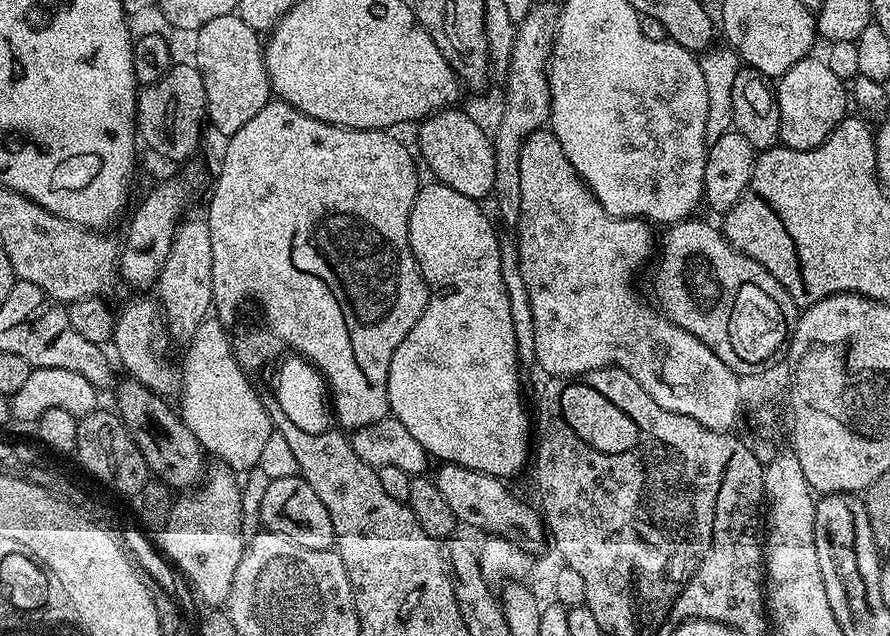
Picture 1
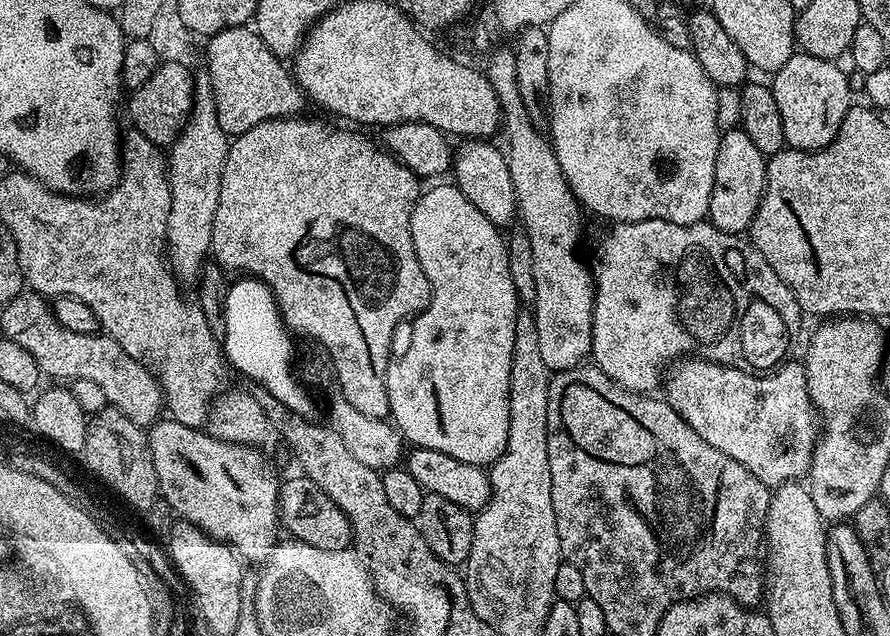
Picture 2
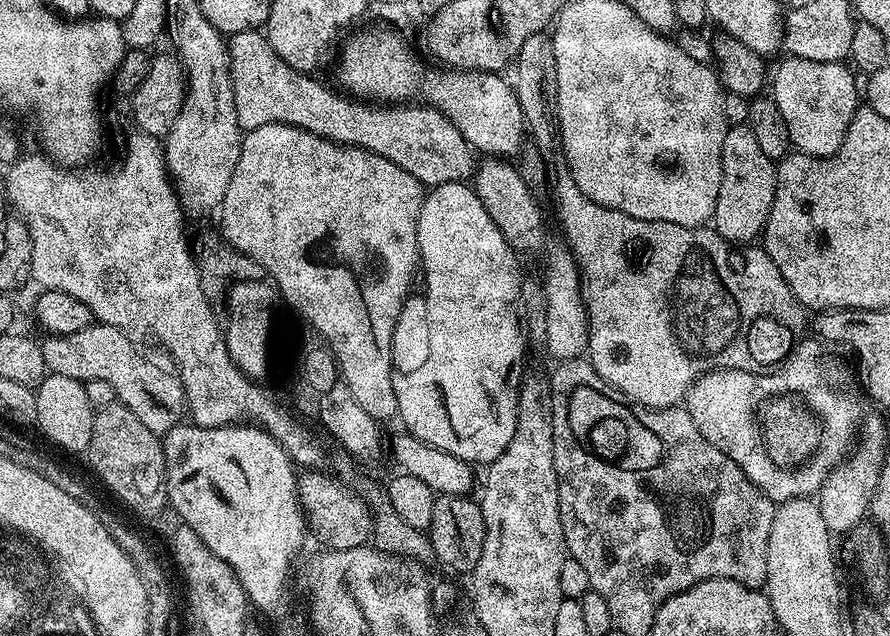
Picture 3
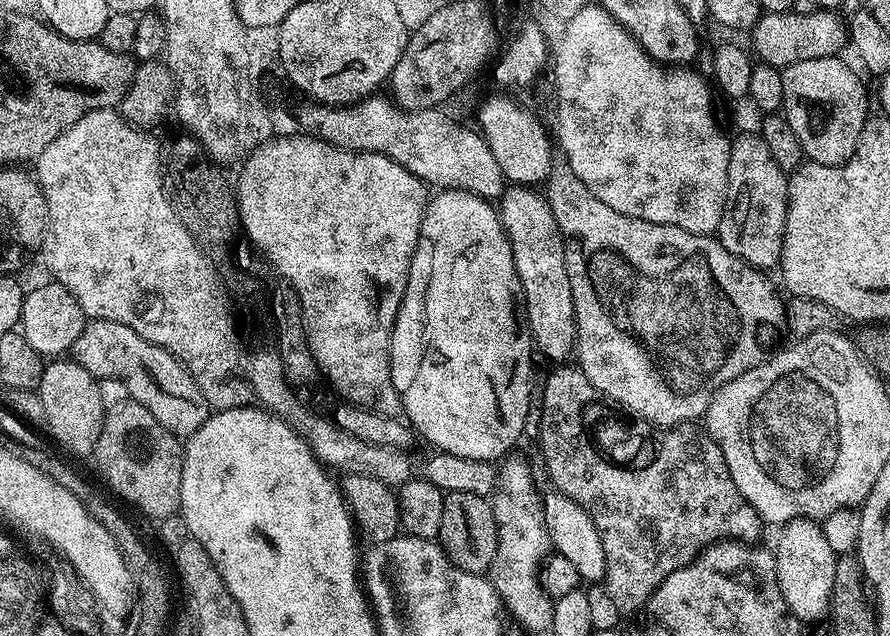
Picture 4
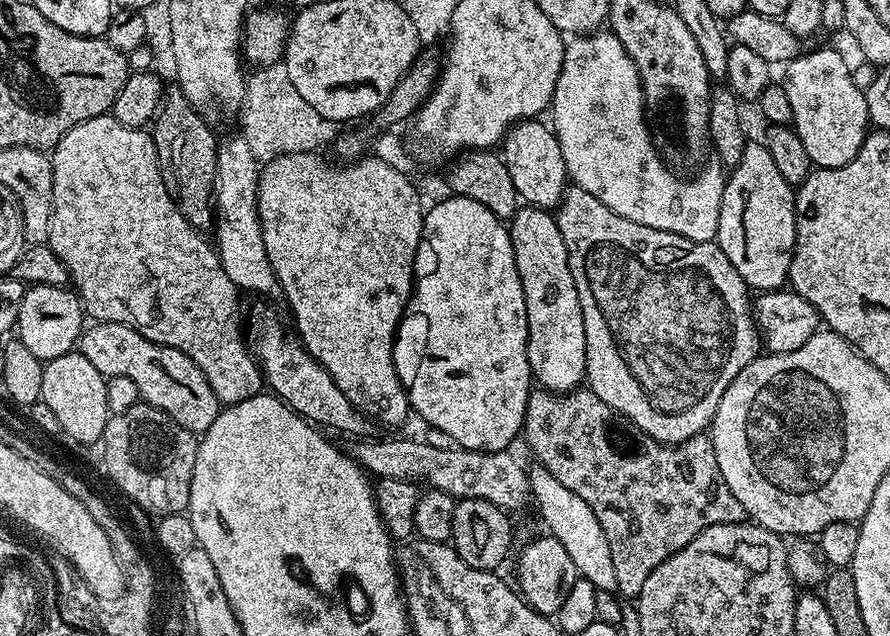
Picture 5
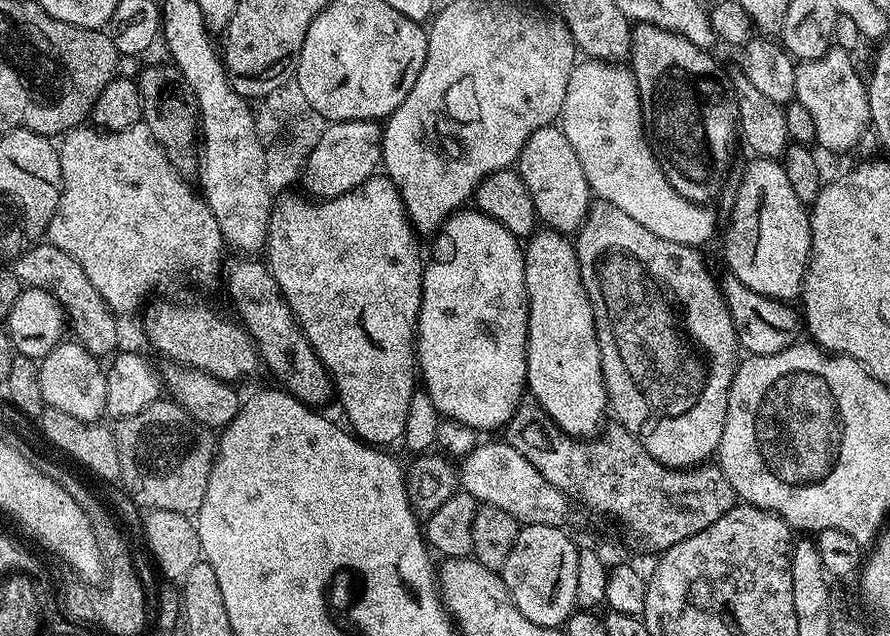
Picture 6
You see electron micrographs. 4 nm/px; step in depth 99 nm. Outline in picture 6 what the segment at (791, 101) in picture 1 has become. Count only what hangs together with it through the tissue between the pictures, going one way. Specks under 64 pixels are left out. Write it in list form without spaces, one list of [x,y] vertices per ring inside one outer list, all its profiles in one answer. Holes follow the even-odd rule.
[[[832,46],[821,57],[796,64],[795,103],[806,106],[814,122],[815,143],[828,154],[850,151],[872,123],[866,80],[856,73],[852,56],[849,49]]]

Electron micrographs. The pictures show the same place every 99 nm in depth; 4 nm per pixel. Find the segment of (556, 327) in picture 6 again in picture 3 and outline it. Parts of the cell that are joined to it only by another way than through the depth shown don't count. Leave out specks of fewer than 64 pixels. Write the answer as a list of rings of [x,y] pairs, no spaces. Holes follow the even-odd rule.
[[[488,158],[485,164],[475,169],[474,187],[486,214],[494,218],[494,226],[502,230],[502,238],[518,254],[536,252],[544,244],[544,216],[540,213],[540,204],[534,193],[528,189],[524,176],[515,168],[515,163],[500,158]]]

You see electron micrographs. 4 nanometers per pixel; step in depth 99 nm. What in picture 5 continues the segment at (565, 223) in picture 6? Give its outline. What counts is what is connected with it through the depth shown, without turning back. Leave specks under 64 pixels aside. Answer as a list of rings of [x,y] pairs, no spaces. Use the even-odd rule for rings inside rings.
[[[533,118],[512,125],[502,141],[502,159],[510,170],[510,178],[514,178],[516,195],[525,205],[555,210],[560,207],[560,199],[564,197],[564,189],[569,187],[570,181],[556,133],[542,121]]]

